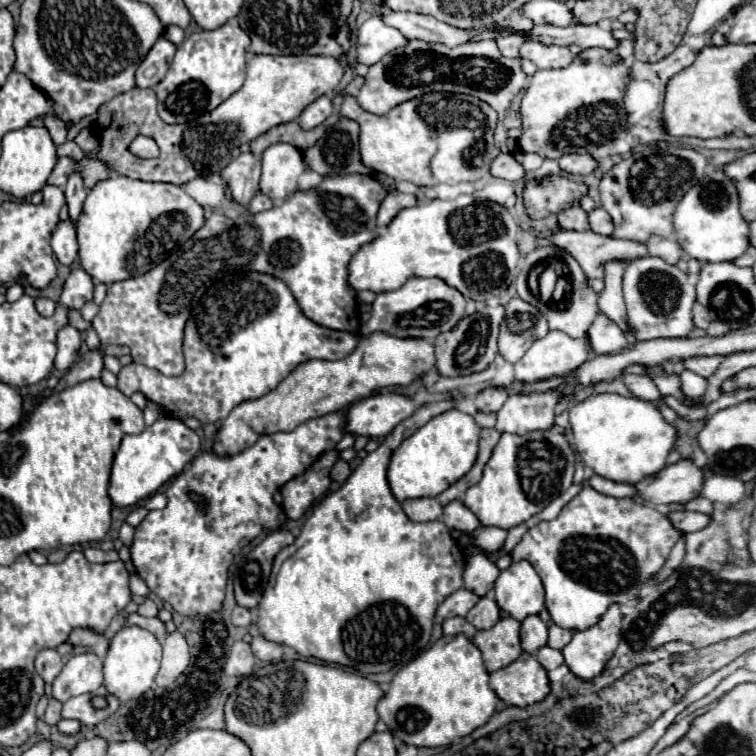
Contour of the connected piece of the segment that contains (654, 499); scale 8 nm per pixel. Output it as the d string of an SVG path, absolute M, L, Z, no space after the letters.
M680 460L662 468L658 474L644 478L636 484L642 498L652 504L686 504L702 490L704 472L692 460Z

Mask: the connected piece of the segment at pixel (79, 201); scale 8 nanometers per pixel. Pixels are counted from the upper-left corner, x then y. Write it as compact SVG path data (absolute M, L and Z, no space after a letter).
M70 174L68 178L68 184L64 188L64 194L66 194L66 202L68 202L68 214L72 218L72 222L78 220L80 212L82 212L82 204L84 204L84 198L86 198L86 190L82 186L82 178L80 174Z

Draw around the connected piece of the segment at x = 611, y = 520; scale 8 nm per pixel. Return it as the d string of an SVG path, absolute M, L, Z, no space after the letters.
M584 486L550 522L530 528L514 546L512 560L528 560L546 588L552 622L568 630L594 626L610 604L636 606L640 586L656 576L680 538L670 518L630 498L612 498Z

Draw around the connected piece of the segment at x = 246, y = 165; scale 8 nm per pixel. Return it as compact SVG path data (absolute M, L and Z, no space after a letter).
M240 154L238 158L230 160L228 166L220 170L222 180L228 184L232 192L232 200L240 206L246 206L252 196L260 192L260 158L254 154Z

